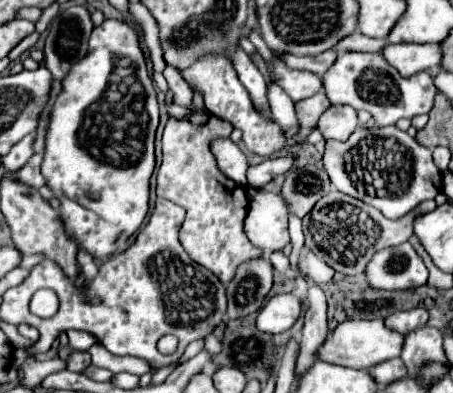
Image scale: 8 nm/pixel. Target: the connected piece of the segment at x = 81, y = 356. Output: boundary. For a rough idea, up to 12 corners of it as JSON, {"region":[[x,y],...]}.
{"region":[[72,352],[66,370],[84,372],[90,366],[88,352]]}

